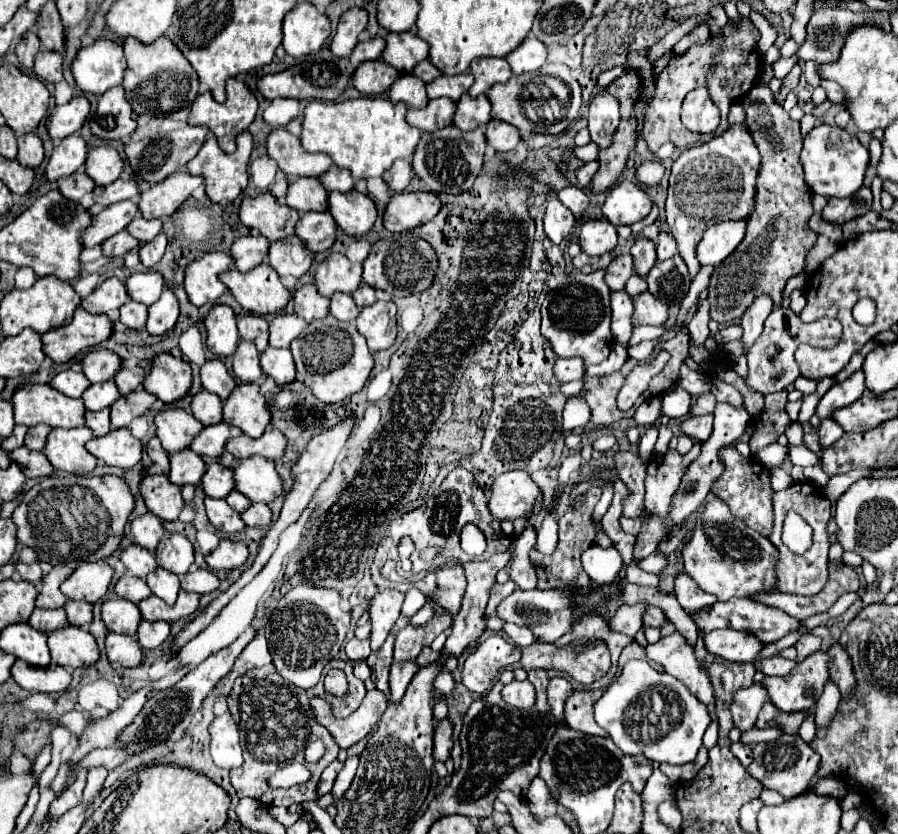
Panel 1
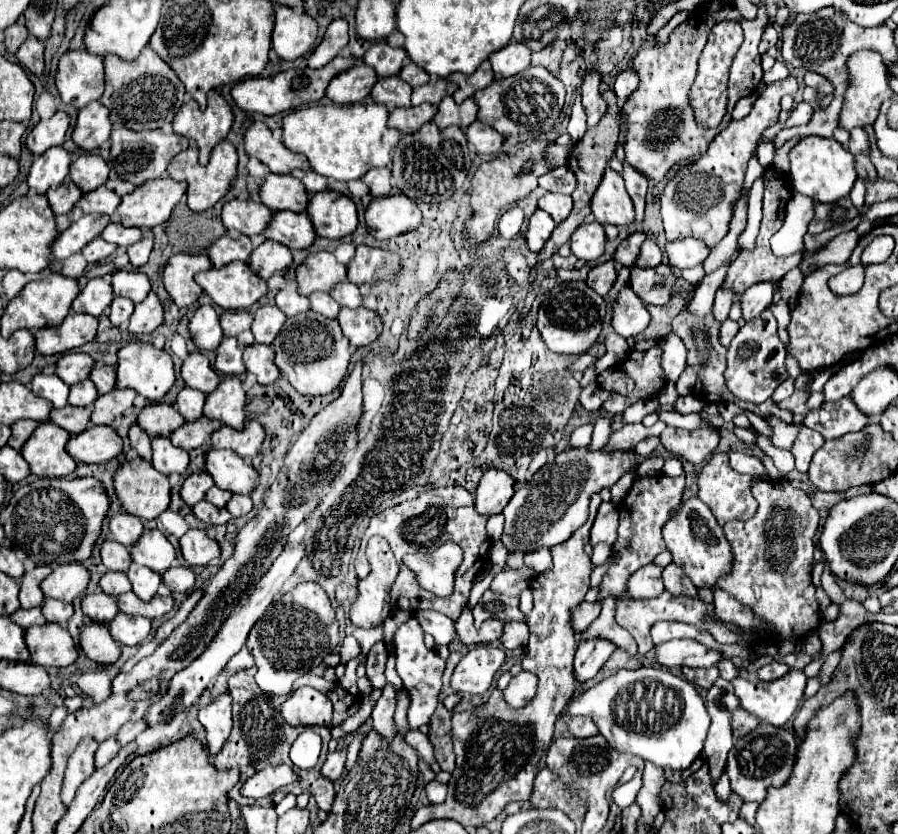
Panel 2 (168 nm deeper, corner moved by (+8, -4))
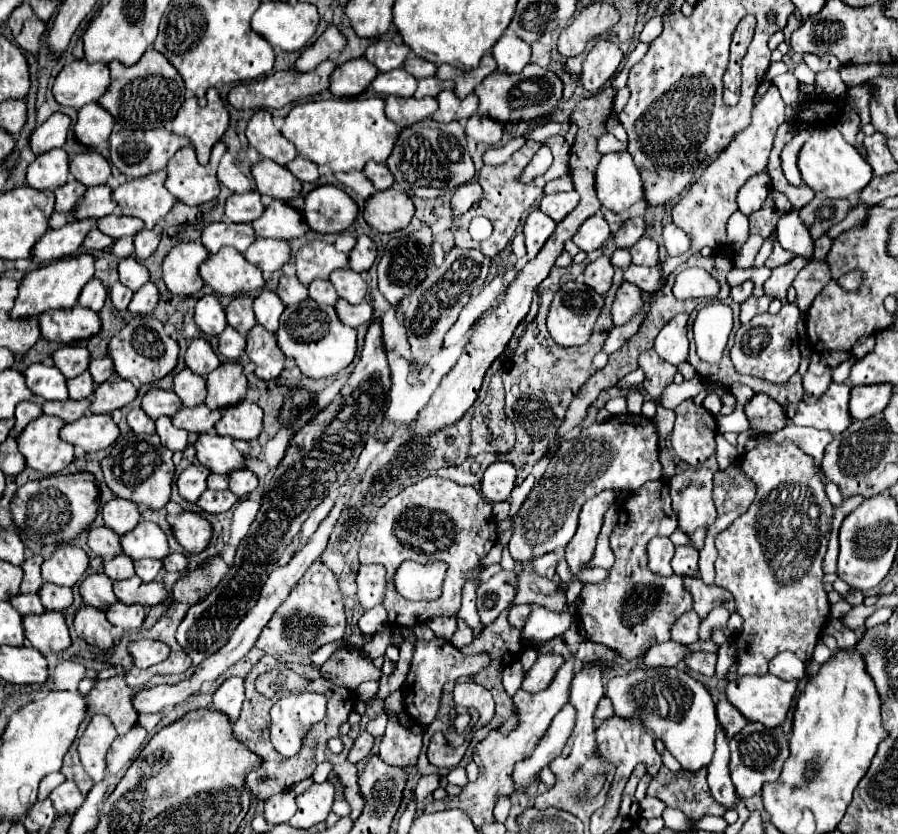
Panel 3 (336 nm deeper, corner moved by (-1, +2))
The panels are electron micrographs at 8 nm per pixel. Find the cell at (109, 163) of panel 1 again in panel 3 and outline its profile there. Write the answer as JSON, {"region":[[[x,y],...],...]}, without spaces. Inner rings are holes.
{"region":[[[91,151],[91,153],[75,155],[69,163],[69,171],[85,187],[93,187],[93,185],[107,183],[109,175],[111,175],[111,165],[107,163],[105,157]]]}

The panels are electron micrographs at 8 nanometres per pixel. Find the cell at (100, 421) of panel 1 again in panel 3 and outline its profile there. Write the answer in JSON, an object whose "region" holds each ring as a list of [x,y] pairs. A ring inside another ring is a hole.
{"region":[[[65,399],[65,401],[45,401],[43,403],[43,413],[57,415],[65,423],[71,423],[71,421],[83,417],[87,413],[89,405],[91,405],[89,399],[79,399],[79,401],[73,401],[73,399]]]}

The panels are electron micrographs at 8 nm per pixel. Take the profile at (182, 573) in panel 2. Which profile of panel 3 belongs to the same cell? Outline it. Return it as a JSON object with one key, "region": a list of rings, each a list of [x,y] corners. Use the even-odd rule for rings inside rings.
{"region":[[[169,553],[161,561],[163,561],[165,571],[177,571],[177,573],[185,573],[187,571],[187,559],[185,559],[183,553]]]}

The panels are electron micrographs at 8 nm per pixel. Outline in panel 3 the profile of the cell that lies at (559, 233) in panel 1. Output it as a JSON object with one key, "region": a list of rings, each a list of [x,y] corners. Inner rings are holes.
{"region":[[[531,211],[525,225],[523,225],[523,233],[525,233],[525,245],[527,245],[527,257],[535,259],[537,253],[541,251],[543,243],[551,237],[551,233],[555,231],[555,223],[541,211]]]}

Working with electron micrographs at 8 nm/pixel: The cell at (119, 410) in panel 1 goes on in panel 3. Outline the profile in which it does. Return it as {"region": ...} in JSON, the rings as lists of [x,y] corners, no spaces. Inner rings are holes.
{"region":[[[111,377],[109,381],[95,387],[89,411],[91,413],[111,413],[115,409],[129,405],[135,397],[137,397],[137,389],[133,387],[131,381]]]}

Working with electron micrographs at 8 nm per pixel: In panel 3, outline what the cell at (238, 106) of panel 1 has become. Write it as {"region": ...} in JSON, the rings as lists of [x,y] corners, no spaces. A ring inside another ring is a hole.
{"region":[[[207,89],[207,105],[199,107],[195,97],[185,99],[179,113],[173,119],[173,133],[191,139],[197,161],[207,165],[211,147],[223,137],[229,127],[229,113],[217,93],[217,89]]]}

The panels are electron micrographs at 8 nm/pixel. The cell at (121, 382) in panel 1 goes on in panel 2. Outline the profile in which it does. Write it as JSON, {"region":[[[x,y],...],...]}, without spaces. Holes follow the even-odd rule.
{"region":[[[96,365],[94,371],[90,373],[90,379],[94,381],[98,393],[110,393],[116,389],[116,367],[108,365]]]}

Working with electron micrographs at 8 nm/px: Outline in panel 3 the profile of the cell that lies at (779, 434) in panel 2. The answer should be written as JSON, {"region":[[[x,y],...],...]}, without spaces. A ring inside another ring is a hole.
{"region":[[[757,393],[745,407],[743,407],[751,429],[755,429],[757,433],[773,433],[783,429],[789,421],[783,413],[783,407],[773,401],[771,397],[767,397],[765,393]]]}

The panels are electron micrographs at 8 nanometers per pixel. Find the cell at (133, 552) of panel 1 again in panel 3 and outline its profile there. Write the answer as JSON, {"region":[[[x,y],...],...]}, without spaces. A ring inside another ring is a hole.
{"region":[[[91,527],[87,533],[87,545],[103,559],[119,555],[119,535],[107,527]]]}

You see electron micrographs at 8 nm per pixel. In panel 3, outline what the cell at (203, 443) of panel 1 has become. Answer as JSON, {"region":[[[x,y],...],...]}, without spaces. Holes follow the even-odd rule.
{"region":[[[207,405],[181,407],[173,417],[173,425],[179,427],[179,429],[185,429],[185,431],[191,431],[191,433],[213,431],[219,417],[221,417],[221,411],[219,409],[209,409]]]}

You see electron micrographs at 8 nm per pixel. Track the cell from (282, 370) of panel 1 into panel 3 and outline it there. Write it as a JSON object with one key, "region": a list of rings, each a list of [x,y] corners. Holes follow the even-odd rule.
{"region":[[[255,325],[247,333],[247,357],[255,363],[255,375],[259,379],[275,379],[283,371],[285,355],[277,347],[275,335],[263,325]]]}

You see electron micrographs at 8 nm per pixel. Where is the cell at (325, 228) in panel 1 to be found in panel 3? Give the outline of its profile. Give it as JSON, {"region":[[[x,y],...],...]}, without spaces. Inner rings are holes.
{"region":[[[273,201],[265,207],[263,215],[251,223],[255,237],[271,237],[293,241],[307,233],[307,225],[303,225],[301,213],[287,205],[285,201]]]}

